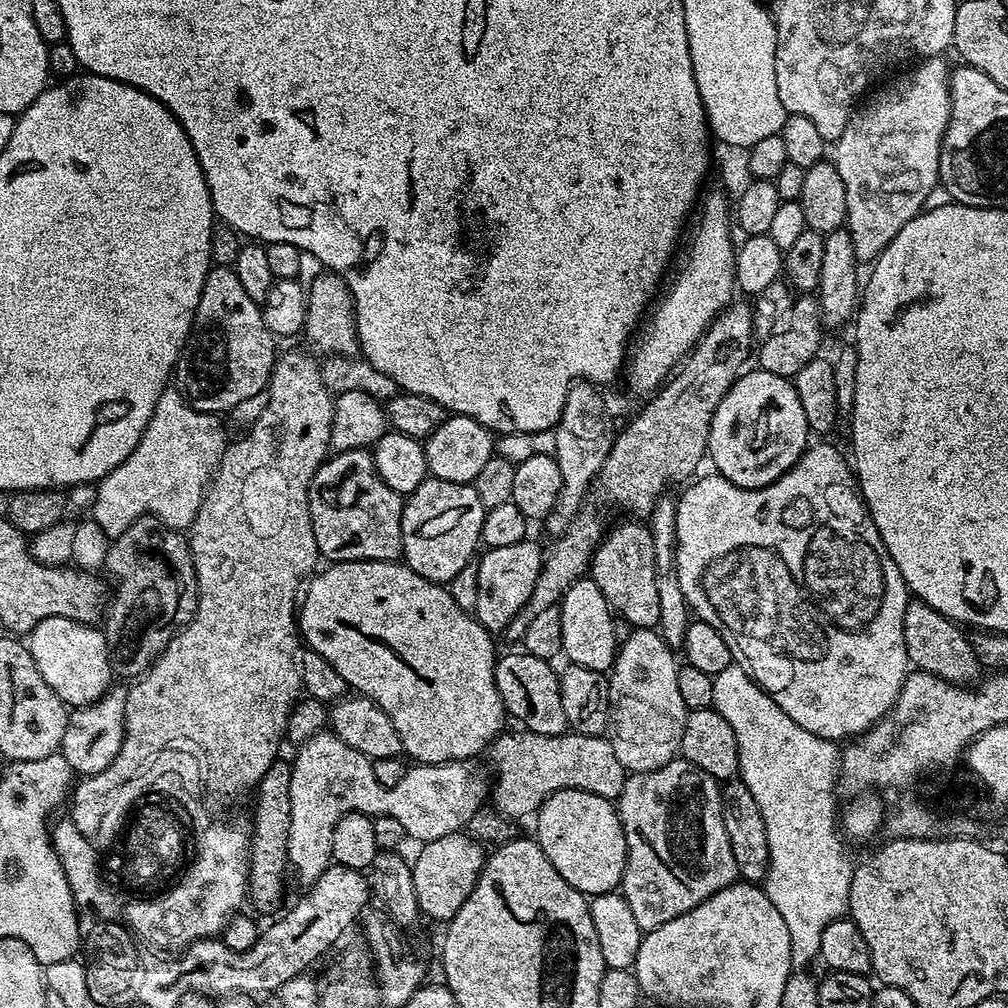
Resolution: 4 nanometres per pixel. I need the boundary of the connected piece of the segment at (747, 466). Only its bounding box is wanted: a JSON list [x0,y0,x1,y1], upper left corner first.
[708,370,810,488]

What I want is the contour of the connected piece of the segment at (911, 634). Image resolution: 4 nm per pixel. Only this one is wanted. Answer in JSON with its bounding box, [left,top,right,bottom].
[904,598,982,685]

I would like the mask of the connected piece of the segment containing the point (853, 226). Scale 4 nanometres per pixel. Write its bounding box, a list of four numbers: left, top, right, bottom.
[834,56,950,262]

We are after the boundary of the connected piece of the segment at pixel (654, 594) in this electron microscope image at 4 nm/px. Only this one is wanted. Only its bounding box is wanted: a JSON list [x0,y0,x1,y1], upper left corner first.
[590,522,660,629]

